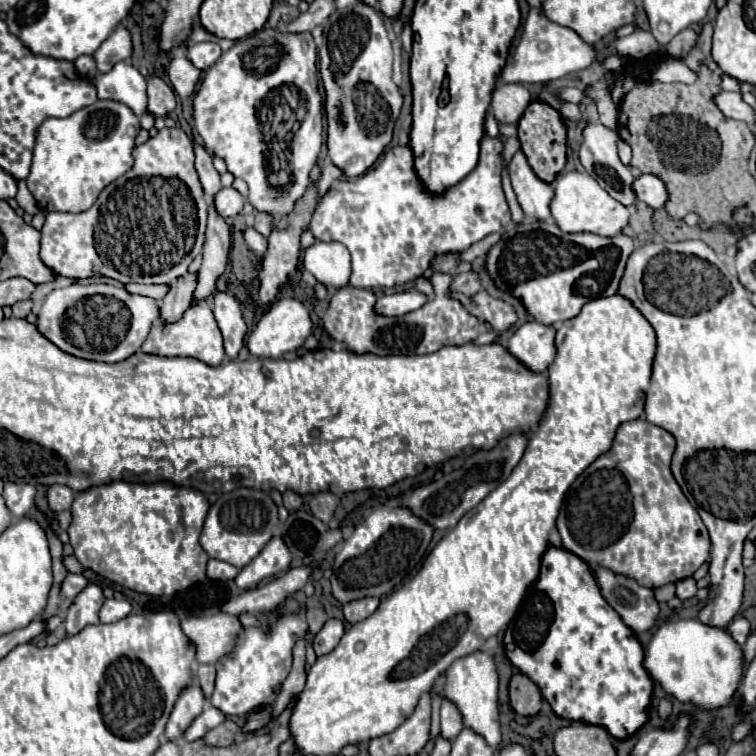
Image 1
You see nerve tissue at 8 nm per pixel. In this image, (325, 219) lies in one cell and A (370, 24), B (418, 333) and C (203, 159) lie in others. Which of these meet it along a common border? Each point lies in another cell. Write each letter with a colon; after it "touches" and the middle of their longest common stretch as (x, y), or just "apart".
A: touches (368, 169)
B: touches (362, 287)
C: apart

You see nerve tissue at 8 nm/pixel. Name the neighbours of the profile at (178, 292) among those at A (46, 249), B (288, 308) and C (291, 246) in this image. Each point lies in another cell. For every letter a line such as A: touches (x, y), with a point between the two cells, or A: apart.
A: touches (179, 277)
B: apart
C: apart

